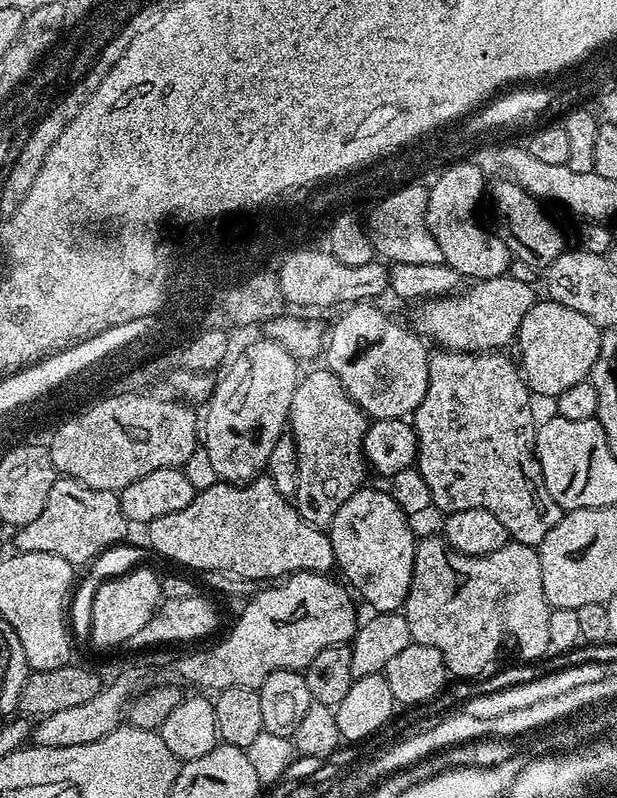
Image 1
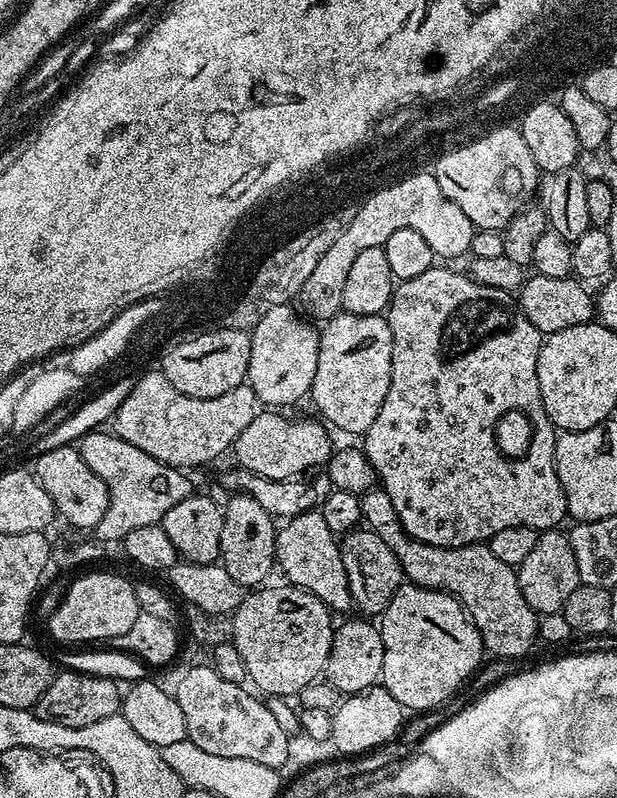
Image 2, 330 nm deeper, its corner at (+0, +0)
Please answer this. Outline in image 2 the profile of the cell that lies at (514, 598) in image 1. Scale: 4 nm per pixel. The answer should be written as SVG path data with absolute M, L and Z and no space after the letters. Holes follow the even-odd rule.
M382 490L365 492L360 497L360 515L367 527L394 550L407 583L420 588L450 592L464 605L480 631L485 649L496 658L524 658L528 647L538 640L538 614L522 598L517 569L490 554L484 544L468 544L464 548L443 548L418 542L407 536L390 498Z

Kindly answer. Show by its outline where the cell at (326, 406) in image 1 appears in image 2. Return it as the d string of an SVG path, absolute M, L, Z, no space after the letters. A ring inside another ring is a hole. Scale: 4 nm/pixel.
M257 411L250 426L246 426L242 434L238 434L230 449L231 455L236 455L235 463L254 474L262 474L262 478L278 480L295 480L308 474L304 472L319 464L320 467L327 465L328 457L334 451L334 443L328 437L329 429L319 419L287 420L276 412L279 411Z

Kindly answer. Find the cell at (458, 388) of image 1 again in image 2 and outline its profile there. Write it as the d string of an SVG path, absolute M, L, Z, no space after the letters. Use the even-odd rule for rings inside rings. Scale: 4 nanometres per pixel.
M434 266L430 270L426 270L426 274L418 274L418 278L410 278L409 280L401 280L392 289L392 300L388 303L386 309L386 319L390 326L390 334L392 335L392 369L390 370L390 390L386 390L386 398L382 402L382 410L378 410L378 418L374 418L374 422L370 422L370 426L362 433L362 447L366 458L370 458L370 466L374 466L378 477L379 487L390 498L390 502L394 506L394 510L398 514L400 524L404 528L407 536L414 537L418 542L429 544L430 546L442 546L443 548L464 548L468 544L484 544L491 536L498 534L498 530L507 530L509 526L530 526L537 530L552 530L568 516L568 503L566 502L566 494L562 490L562 482L558 478L558 470L556 469L556 437L557 429L552 427L550 418L544 409L542 402L542 390L538 390L538 354L542 343L542 334L527 318L521 314L519 307L514 303L513 297L509 293L503 292L500 289L494 289L492 286L480 285L478 282L471 279L463 271L455 272L452 266ZM510 419L518 420L524 428L524 440L520 447L516 450L516 457L511 460L510 457L504 456L502 447L506 442L500 438L504 432L504 426Z

